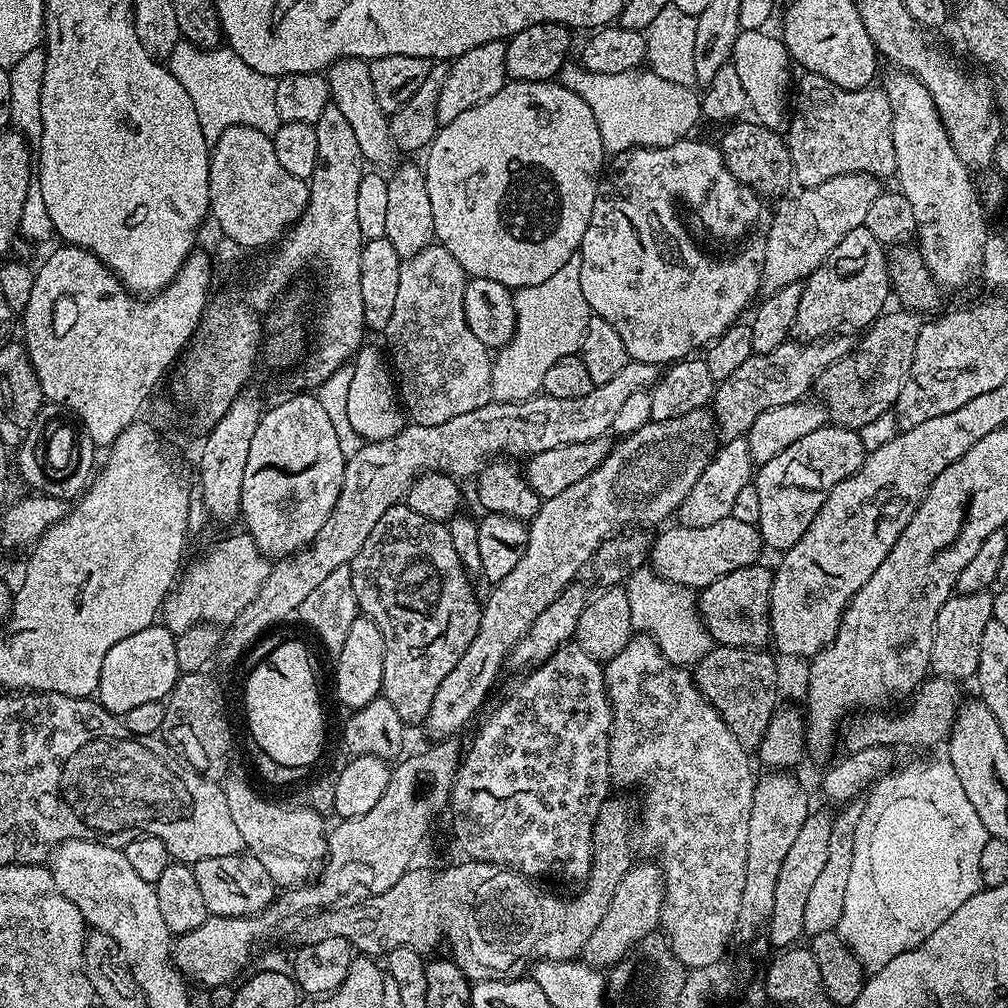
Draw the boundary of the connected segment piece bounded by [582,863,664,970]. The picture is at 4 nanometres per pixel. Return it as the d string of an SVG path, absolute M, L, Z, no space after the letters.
M637 863L618 882L614 898L610 898L610 910L606 910L598 930L590 934L582 953L583 963L597 970L611 969L621 958L635 948L639 940L645 940L660 928L660 911L664 905L664 877L657 865Z

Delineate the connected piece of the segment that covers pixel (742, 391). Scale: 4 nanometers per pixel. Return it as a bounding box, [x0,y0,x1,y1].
[710,334,853,441]

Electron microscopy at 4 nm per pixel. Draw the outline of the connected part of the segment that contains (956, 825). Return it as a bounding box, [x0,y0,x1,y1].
[834,762,990,974]

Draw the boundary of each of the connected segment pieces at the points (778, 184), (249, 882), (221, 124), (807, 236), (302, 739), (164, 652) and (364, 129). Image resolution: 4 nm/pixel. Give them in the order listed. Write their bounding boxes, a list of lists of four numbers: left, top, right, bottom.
[[718,122,793,198],[191,854,278,916],[166,42,281,142],[760,172,882,294],[244,640,324,769],[98,622,181,714],[326,56,398,170]]

